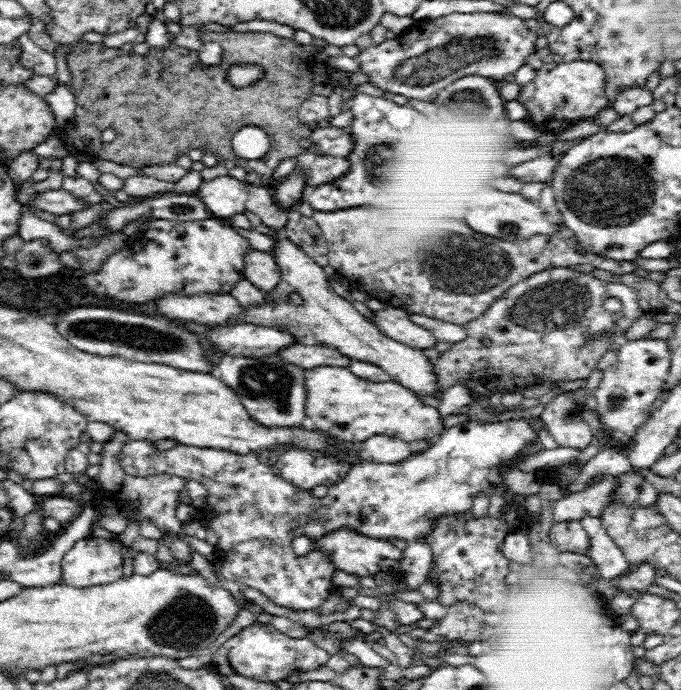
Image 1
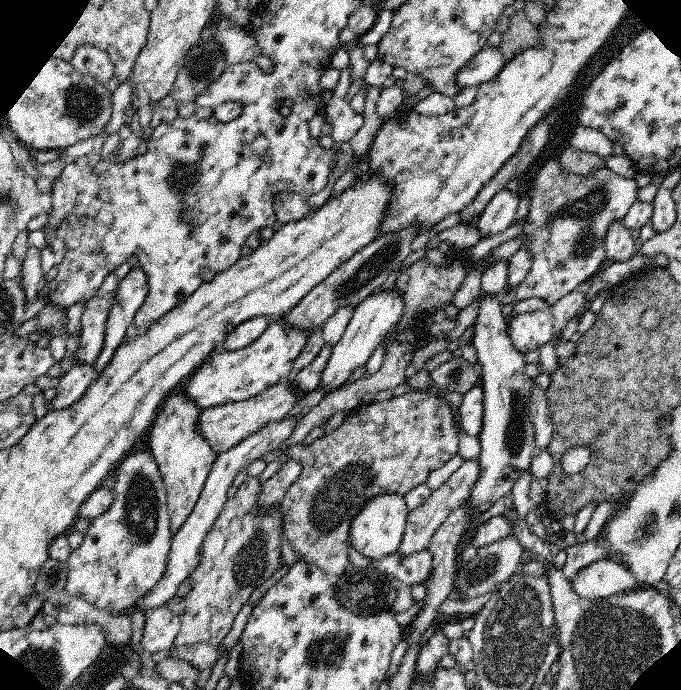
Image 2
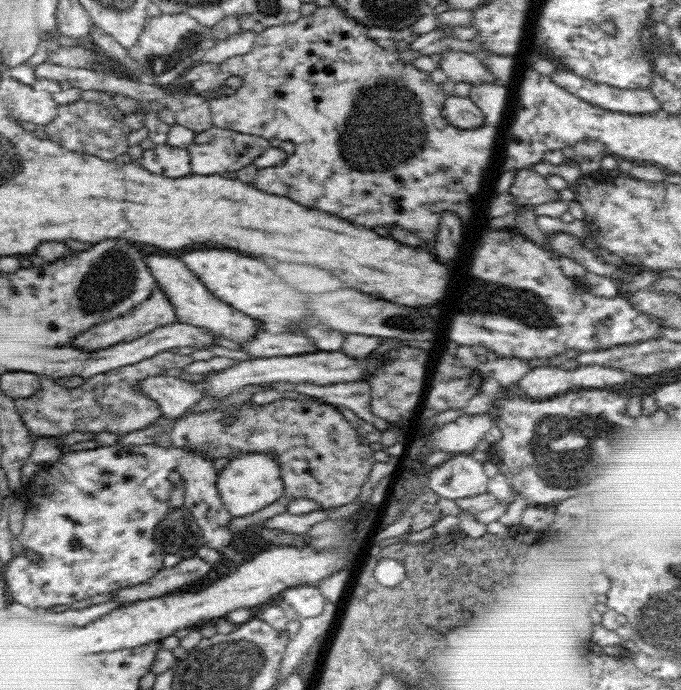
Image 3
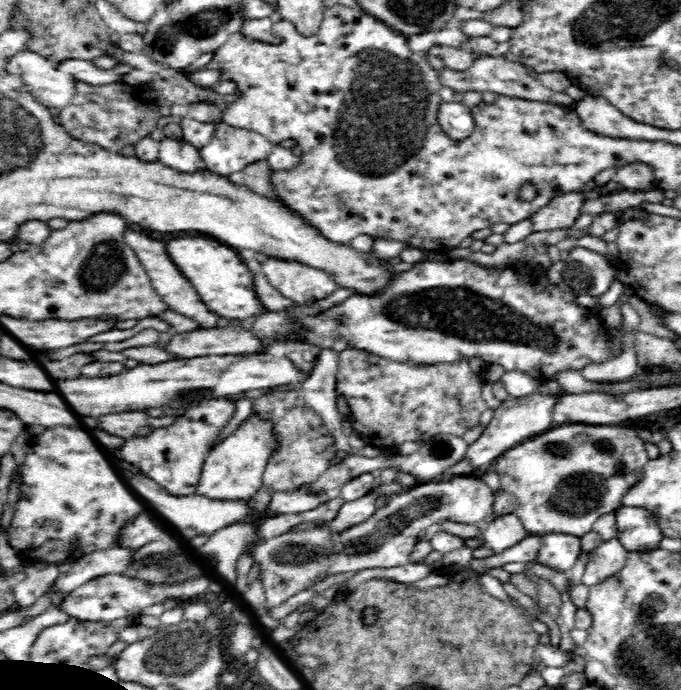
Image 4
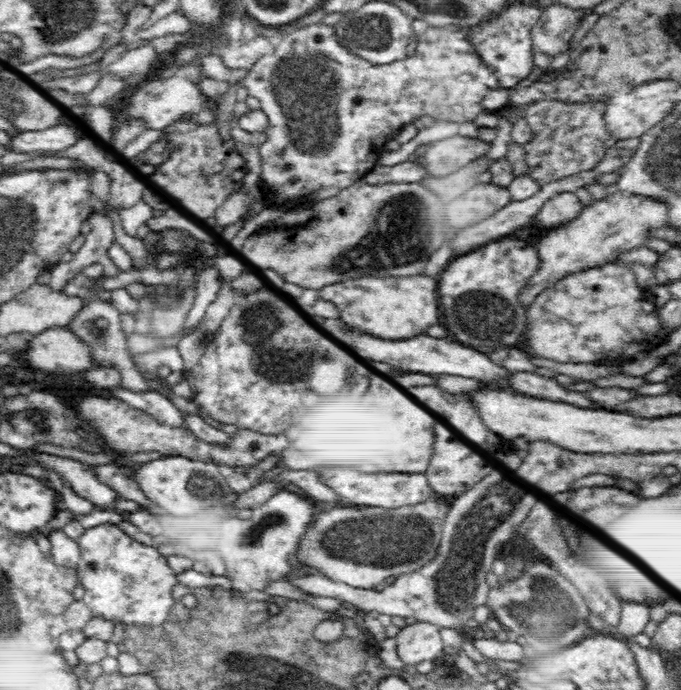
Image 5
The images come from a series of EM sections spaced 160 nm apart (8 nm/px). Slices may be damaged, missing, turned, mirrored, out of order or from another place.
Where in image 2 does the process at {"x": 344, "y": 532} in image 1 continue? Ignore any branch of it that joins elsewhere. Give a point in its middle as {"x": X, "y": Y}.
{"x": 134, "y": 289}

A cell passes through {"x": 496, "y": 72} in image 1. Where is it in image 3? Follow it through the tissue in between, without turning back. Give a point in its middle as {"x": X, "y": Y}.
{"x": 222, "y": 679}

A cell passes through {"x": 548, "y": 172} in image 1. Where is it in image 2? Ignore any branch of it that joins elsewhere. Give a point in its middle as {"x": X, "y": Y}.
{"x": 423, "y": 523}

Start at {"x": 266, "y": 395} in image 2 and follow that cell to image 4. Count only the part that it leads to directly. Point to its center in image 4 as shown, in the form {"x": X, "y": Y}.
{"x": 173, "y": 289}

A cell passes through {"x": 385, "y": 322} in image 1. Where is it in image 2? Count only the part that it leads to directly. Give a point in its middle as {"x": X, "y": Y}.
{"x": 187, "y": 544}

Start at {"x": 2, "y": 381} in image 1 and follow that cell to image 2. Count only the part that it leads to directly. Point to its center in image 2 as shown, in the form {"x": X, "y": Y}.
{"x": 486, "y": 65}

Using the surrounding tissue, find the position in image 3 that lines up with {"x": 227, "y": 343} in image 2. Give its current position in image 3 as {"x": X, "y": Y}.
{"x": 284, "y": 259}

